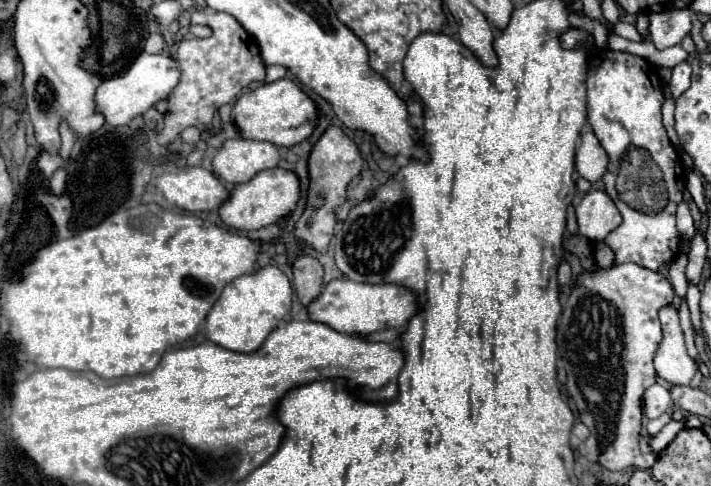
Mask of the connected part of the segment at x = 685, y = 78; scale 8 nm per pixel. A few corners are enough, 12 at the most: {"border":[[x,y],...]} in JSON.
{"border":[[686,61],[672,69],[670,91],[680,97],[688,85],[692,69]]}

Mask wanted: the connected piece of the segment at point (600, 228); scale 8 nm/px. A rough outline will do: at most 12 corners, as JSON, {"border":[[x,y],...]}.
{"border":[[604,191],[576,205],[578,231],[602,241],[622,217]]}

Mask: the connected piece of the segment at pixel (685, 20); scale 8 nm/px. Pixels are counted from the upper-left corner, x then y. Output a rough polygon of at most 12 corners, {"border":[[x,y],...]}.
{"border":[[690,9],[650,15],[656,49],[678,45],[692,29]]}

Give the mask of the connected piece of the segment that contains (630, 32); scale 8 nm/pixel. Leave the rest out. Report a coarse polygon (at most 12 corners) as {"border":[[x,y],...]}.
{"border":[[616,23],[614,33],[630,41],[642,41],[636,27]]}

